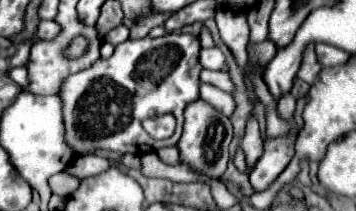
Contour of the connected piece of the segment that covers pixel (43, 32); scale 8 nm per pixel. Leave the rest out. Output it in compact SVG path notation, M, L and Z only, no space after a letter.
M40 20L38 28L36 28L36 36L46 38L46 40L56 36L56 32L60 32L60 26L56 22L52 22L52 20Z

